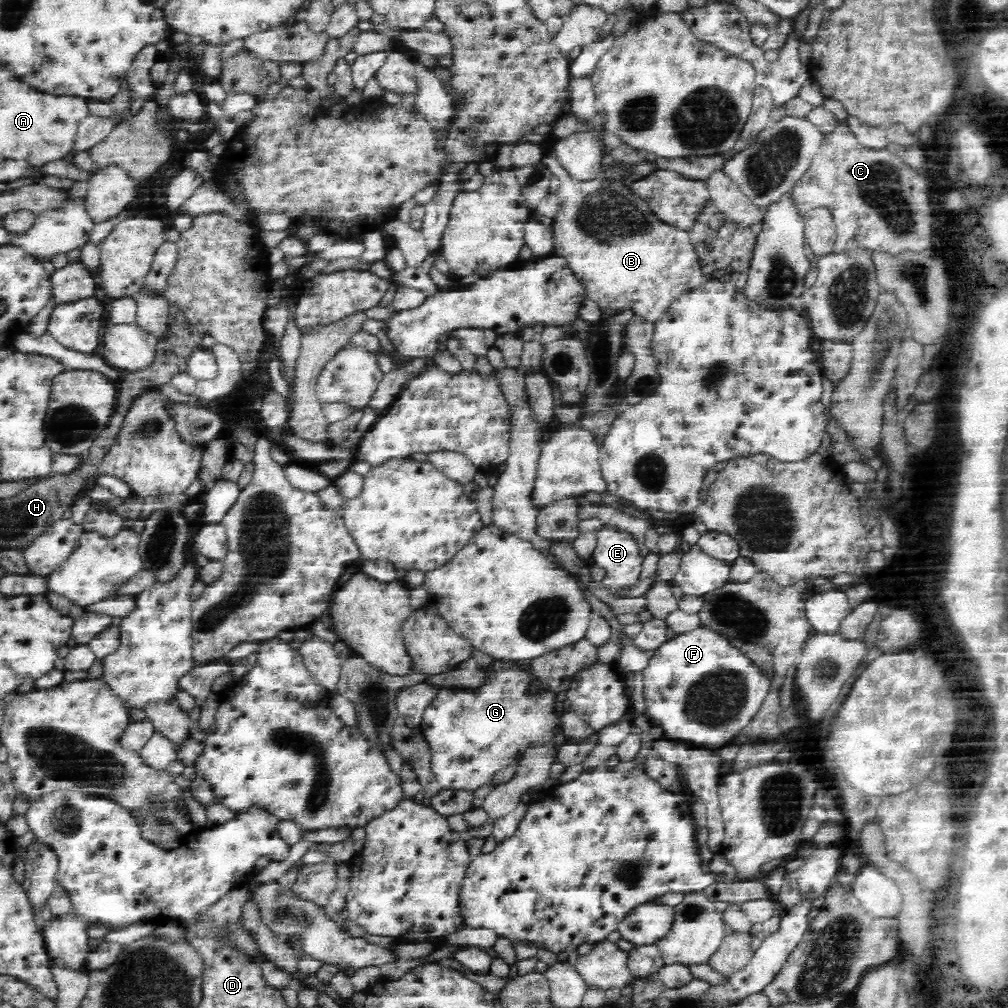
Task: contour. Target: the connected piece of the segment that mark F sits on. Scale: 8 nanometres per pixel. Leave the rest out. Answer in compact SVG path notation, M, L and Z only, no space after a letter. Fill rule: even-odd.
M702 627L686 634L678 634L674 639L662 643L654 651L654 656L649 659L648 666L639 679L646 712L654 724L660 724L664 728L664 738L690 742L702 748L720 748L734 736L739 736L762 706L769 687L769 678L760 668L754 666L722 634Z

